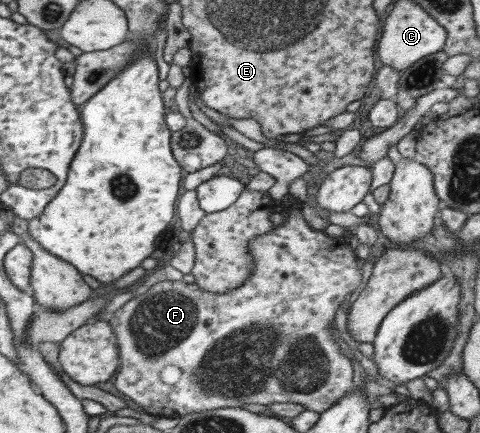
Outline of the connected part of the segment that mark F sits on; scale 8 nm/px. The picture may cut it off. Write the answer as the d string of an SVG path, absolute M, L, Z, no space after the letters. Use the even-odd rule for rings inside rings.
M292 197L283 205L278 204L278 211L286 213L284 224L273 226L270 231L257 235L249 241L247 252L253 259L253 271L249 279L242 285L227 291L226 293L210 293L200 289L195 283L186 284L182 280L170 281L163 280L151 285L150 288L140 295L124 302L112 312L112 317L107 324L111 327L115 335L118 348L118 361L116 377L114 377L114 387L126 397L130 397L141 411L155 417L182 417L188 413L198 413L212 409L240 408L244 404L272 405L272 403L292 403L304 407L304 410L311 410L319 415L326 412L328 407L338 404L338 401L353 389L352 377L354 369L350 360L339 352L335 339L331 337L331 329L334 328L333 317L336 308L344 302L346 295L354 291L360 283L361 270L357 270L355 258L342 239L336 240L328 236L323 231L310 228L301 211L297 210L299 205Z

